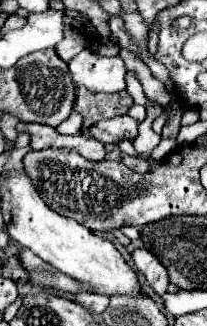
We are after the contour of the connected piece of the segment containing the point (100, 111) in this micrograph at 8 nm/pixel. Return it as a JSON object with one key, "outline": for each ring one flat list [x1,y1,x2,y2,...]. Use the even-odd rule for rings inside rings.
{"outline":[[75,85,75,89,77,89,75,111,83,117,80,132,87,138,91,138,89,128,94,124,103,119,125,115,133,105,133,99,127,91,115,95,101,95,101,93,89,93,83,85]]}

